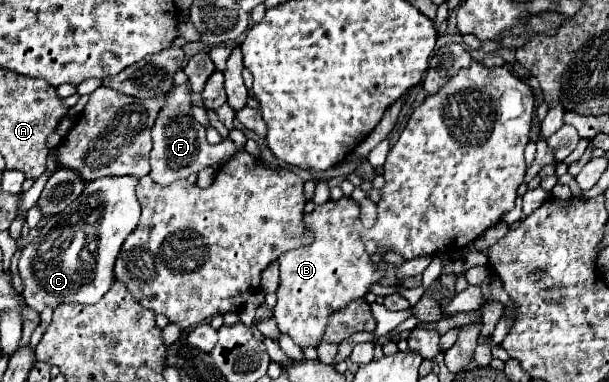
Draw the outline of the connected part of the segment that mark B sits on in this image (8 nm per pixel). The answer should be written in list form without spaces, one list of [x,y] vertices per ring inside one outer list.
[[[353,198],[325,202],[311,214],[305,214],[303,222],[311,226],[315,240],[309,246],[289,250],[279,256],[281,284],[277,288],[277,306],[273,318],[283,334],[291,336],[301,348],[317,348],[323,342],[329,316],[335,310],[363,298],[371,292],[373,284],[379,284],[387,272],[379,270],[365,250],[361,208]]]

